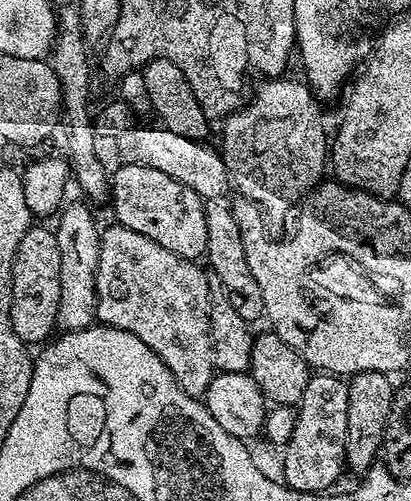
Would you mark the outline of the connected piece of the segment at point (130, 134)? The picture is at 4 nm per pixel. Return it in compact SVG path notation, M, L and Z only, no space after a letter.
M133 125L114 140L114 147L123 164L143 165L165 173L179 184L194 189L200 198L206 201L225 198L231 188L231 171L226 169L223 154L219 150L214 151L209 145L209 142L203 140L179 137L178 133L173 133L159 125L153 127Z

